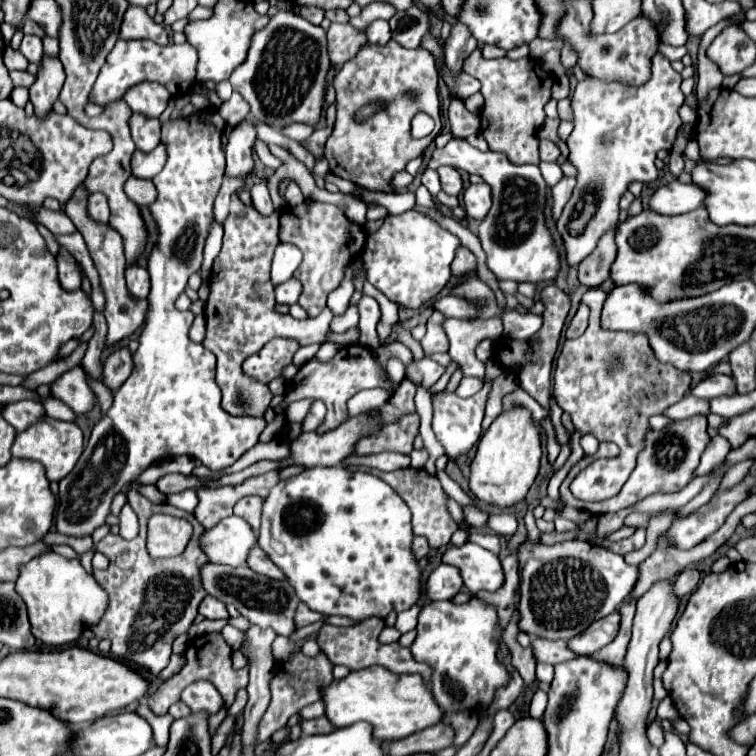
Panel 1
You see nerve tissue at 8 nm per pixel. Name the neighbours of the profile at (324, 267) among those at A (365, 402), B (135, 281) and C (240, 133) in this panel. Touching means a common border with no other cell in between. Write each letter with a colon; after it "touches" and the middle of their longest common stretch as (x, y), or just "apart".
A: apart
B: apart
C: apart

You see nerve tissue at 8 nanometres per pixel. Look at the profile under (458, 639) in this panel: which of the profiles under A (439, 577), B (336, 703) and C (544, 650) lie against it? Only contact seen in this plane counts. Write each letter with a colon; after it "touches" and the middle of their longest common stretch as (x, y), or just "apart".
A: touches (441, 600)
B: touches (435, 699)
C: apart

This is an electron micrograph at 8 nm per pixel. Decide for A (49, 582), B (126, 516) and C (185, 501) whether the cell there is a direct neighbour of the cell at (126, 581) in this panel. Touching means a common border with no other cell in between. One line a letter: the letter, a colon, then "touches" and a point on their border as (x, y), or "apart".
A: touches (106, 603)
B: touches (138, 524)
C: touches (179, 508)

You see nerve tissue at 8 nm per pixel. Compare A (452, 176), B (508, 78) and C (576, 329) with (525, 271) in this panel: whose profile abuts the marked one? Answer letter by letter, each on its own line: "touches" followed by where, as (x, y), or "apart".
A: touches (449, 165)
B: touches (510, 159)
C: apart

